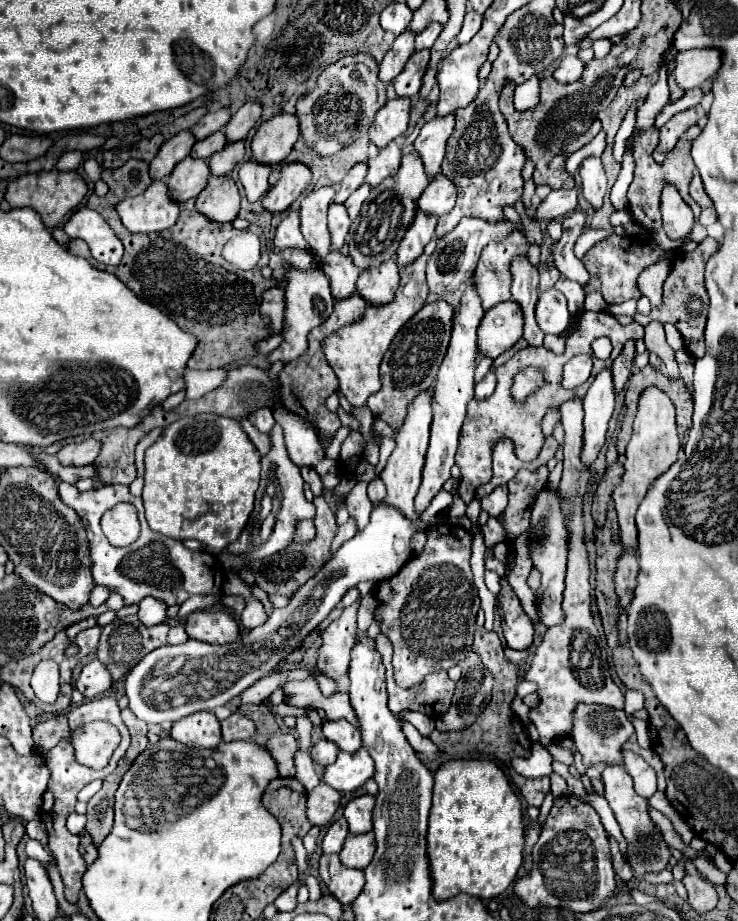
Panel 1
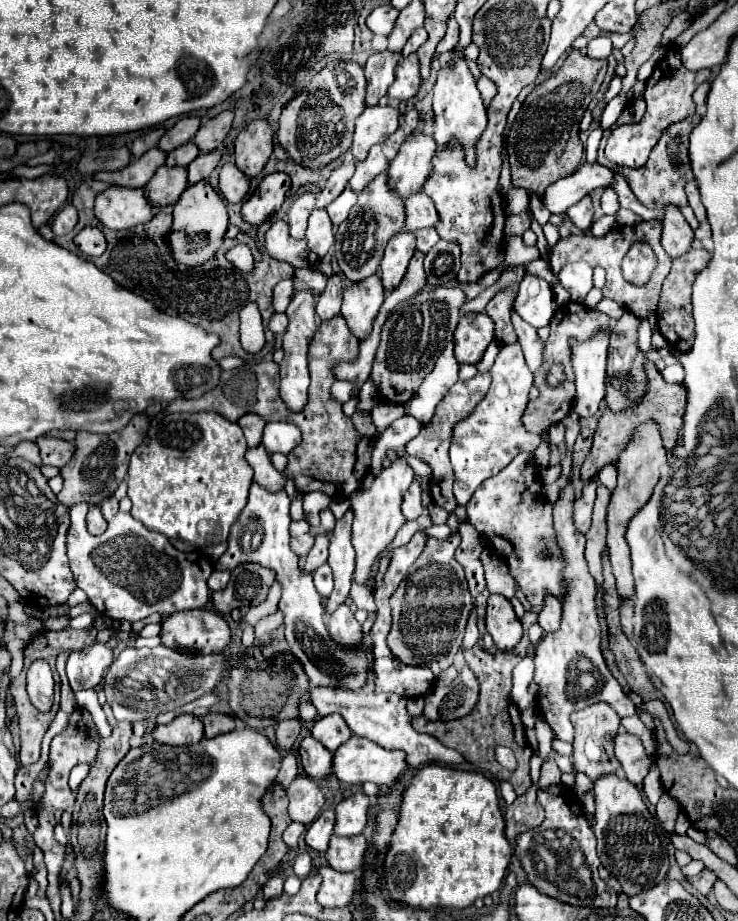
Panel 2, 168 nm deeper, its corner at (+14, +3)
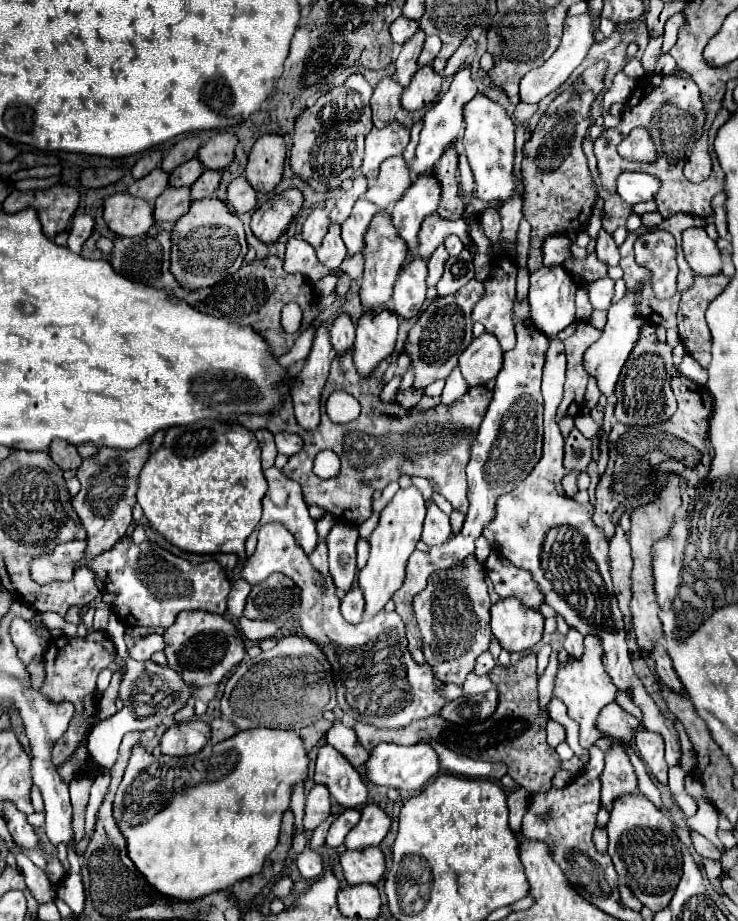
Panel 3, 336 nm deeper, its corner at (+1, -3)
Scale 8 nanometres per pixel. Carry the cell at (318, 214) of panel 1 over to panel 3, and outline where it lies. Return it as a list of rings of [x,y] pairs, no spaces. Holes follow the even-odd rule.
[[[315,209],[315,211],[307,217],[307,221],[303,223],[301,237],[303,237],[313,249],[317,249],[319,243],[323,241],[323,235],[327,233],[327,227],[329,227],[327,211],[325,211],[325,209]]]

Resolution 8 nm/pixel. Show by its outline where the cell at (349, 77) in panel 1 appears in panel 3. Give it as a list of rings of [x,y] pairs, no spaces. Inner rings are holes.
[[[351,75],[341,87],[321,95],[319,101],[303,113],[295,123],[295,141],[291,147],[291,169],[313,191],[327,193],[339,189],[345,179],[351,179],[363,159],[363,139],[371,131],[371,107],[369,99],[373,87],[363,75]],[[307,113],[311,119],[307,119]]]

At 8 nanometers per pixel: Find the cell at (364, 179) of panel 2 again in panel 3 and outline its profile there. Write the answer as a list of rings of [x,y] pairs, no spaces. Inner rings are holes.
[[[403,157],[387,159],[381,163],[379,177],[375,183],[367,189],[365,197],[375,203],[379,209],[389,209],[393,203],[397,203],[403,193],[411,187],[411,177],[409,177],[409,167]]]

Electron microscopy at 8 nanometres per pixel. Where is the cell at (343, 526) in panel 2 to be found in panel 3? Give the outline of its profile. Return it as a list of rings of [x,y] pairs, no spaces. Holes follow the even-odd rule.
[[[359,539],[357,541],[357,569],[363,569],[369,557],[369,541],[367,539]]]

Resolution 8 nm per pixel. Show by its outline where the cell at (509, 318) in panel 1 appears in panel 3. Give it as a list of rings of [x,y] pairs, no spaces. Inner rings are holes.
[[[483,333],[469,343],[469,347],[459,357],[459,369],[469,387],[485,385],[497,377],[503,365],[503,351],[499,341]]]

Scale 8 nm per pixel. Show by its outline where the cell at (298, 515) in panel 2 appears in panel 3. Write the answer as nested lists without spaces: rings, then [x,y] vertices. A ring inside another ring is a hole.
[[[269,467],[265,471],[265,479],[269,483],[269,491],[263,497],[263,517],[261,517],[256,527],[257,530],[249,536],[245,543],[247,556],[251,556],[255,551],[258,529],[260,529],[261,525],[267,525],[267,523],[281,523],[283,527],[287,527],[295,535],[295,539],[301,545],[301,549],[309,555],[311,551],[315,551],[315,547],[319,543],[319,537],[317,537],[316,522],[309,517],[309,511],[307,511],[307,505],[303,501],[301,491],[299,491],[299,485],[291,483],[277,467]]]

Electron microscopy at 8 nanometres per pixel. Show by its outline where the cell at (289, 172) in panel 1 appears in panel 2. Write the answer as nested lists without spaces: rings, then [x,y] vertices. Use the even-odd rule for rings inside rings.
[[[270,173],[262,179],[258,189],[242,205],[242,217],[250,225],[264,223],[280,205],[290,189],[290,177],[286,173]]]

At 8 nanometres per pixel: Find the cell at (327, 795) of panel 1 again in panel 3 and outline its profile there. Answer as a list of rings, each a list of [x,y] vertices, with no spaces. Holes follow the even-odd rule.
[[[315,785],[309,791],[305,803],[305,831],[313,831],[323,819],[327,819],[329,813],[331,813],[329,791],[323,785]]]

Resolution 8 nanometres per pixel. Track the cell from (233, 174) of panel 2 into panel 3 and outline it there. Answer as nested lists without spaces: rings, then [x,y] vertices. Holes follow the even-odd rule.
[[[237,177],[227,187],[227,201],[233,205],[235,213],[249,213],[257,205],[257,193],[251,189],[245,177]]]

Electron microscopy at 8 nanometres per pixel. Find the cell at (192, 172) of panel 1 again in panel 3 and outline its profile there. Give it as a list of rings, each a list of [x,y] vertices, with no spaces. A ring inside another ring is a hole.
[[[167,187],[155,201],[153,207],[153,217],[155,221],[171,221],[175,223],[179,217],[183,217],[187,213],[187,207],[191,205],[191,197],[189,197],[189,189],[181,187],[181,189],[173,189]]]

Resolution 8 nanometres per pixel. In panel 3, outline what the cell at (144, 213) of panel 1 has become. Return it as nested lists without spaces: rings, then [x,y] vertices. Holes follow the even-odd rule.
[[[115,193],[103,201],[103,219],[107,227],[121,237],[145,235],[155,223],[151,205],[145,199],[131,197],[129,193]]]

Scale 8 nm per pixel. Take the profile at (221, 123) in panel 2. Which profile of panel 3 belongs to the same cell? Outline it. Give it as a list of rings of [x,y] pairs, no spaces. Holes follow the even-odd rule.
[[[219,133],[211,137],[197,153],[197,159],[201,161],[203,169],[213,169],[213,171],[223,171],[225,167],[231,165],[235,157],[235,145],[237,139],[229,133]]]

